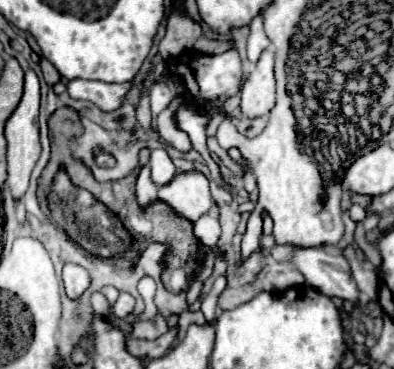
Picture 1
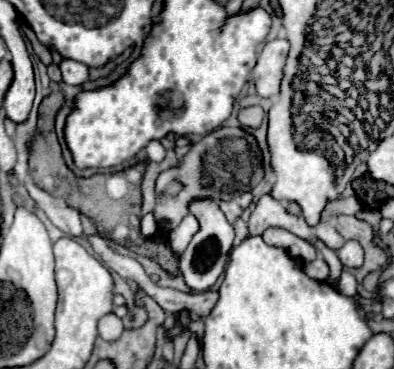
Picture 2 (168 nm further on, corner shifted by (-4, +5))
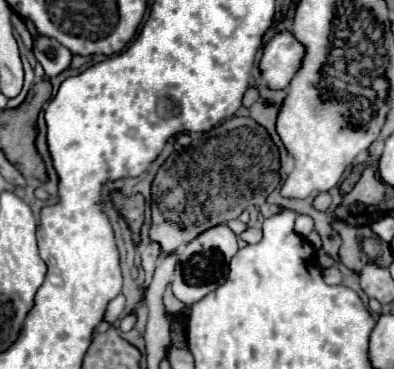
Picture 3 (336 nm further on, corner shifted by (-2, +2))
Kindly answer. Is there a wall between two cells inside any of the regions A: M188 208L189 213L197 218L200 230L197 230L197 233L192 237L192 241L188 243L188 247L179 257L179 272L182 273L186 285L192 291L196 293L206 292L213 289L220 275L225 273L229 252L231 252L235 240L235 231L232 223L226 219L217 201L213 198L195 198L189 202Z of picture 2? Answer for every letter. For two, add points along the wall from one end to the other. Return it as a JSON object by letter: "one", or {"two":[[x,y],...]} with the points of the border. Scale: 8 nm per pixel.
{"A":"one"}

